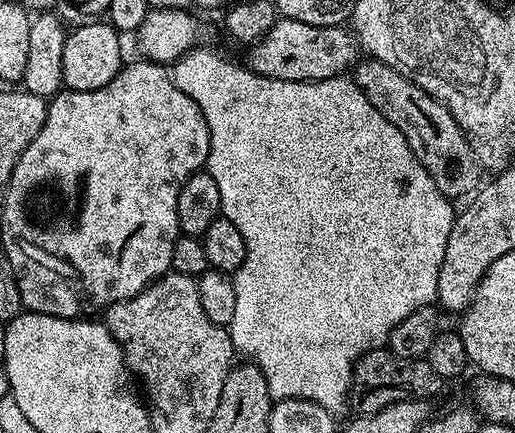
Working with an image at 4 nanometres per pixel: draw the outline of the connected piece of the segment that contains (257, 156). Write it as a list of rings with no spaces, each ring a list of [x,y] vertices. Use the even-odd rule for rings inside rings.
[[[201,45],[194,47],[182,59],[178,59],[176,63],[172,64],[171,74],[177,88],[183,93],[187,93],[187,97],[191,97],[191,101],[195,101],[195,105],[199,105],[199,109],[207,121],[207,129],[209,130],[209,162],[207,170],[211,177],[215,177],[215,186],[219,188],[221,215],[229,219],[231,225],[235,225],[235,229],[239,229],[239,233],[243,237],[243,245],[245,246],[243,265],[232,276],[233,284],[235,285],[235,317],[229,322],[228,333],[233,339],[234,348],[240,354],[242,351],[245,354],[244,358],[252,361],[261,370],[263,377],[267,381],[267,389],[270,396],[274,400],[306,399],[312,403],[318,403],[323,409],[340,413],[341,410],[346,410],[349,401],[349,386],[353,380],[353,366],[361,360],[361,356],[367,354],[368,351],[376,351],[382,345],[388,344],[389,335],[392,333],[393,327],[399,325],[399,321],[403,321],[403,317],[411,317],[411,313],[415,313],[415,309],[423,309],[437,303],[439,269],[443,265],[443,253],[447,253],[447,239],[451,237],[451,229],[453,228],[455,218],[455,210],[453,211],[454,204],[443,193],[439,193],[435,181],[431,181],[431,173],[427,173],[427,169],[423,169],[423,165],[417,159],[417,152],[411,149],[411,145],[407,145],[403,133],[399,133],[399,129],[395,129],[395,125],[391,125],[391,121],[387,121],[387,117],[383,117],[383,113],[379,113],[379,109],[375,109],[375,105],[371,105],[371,101],[367,101],[367,97],[363,97],[363,93],[353,84],[352,78],[338,77],[336,79],[324,79],[318,83],[279,81],[271,77],[255,75],[245,65],[236,67],[235,64],[228,63],[221,55],[207,53],[203,47]]]

